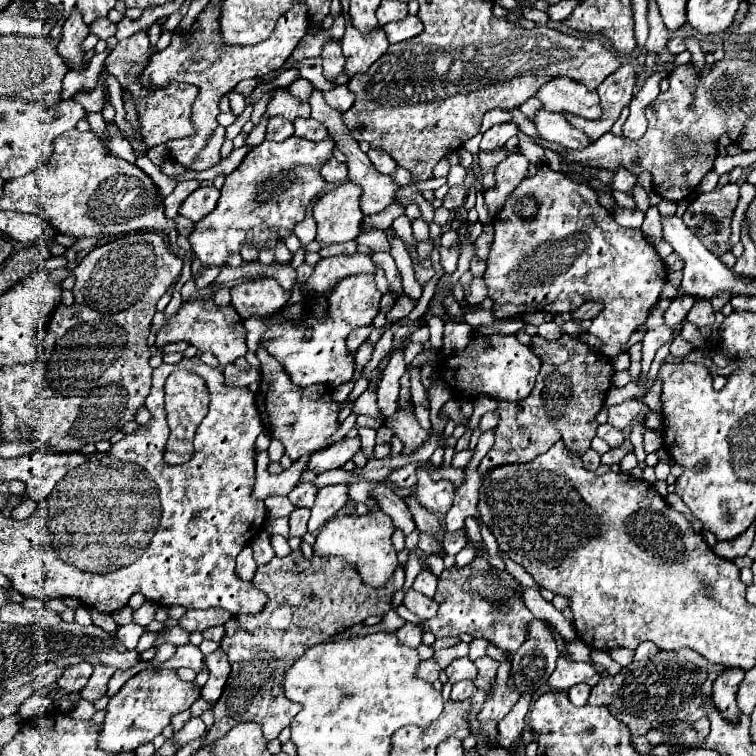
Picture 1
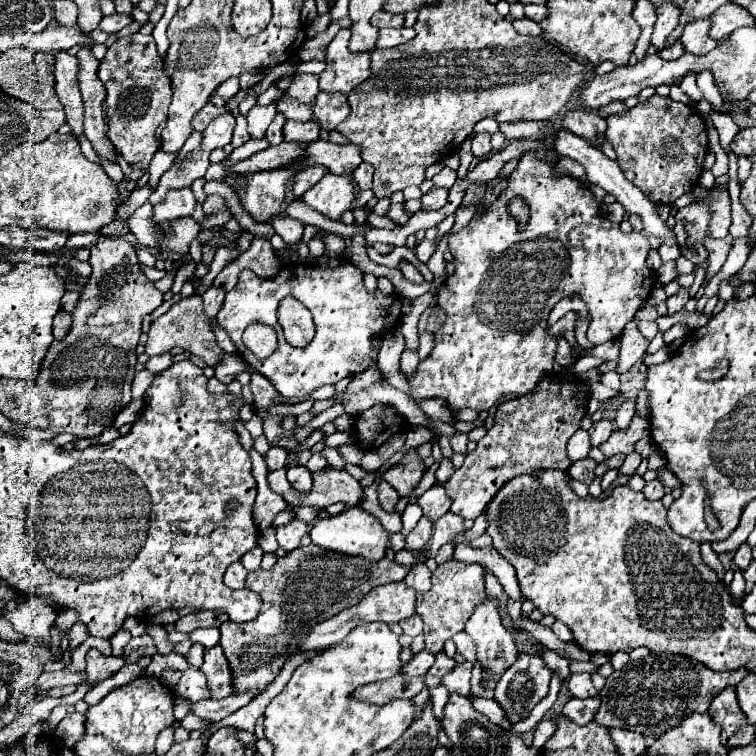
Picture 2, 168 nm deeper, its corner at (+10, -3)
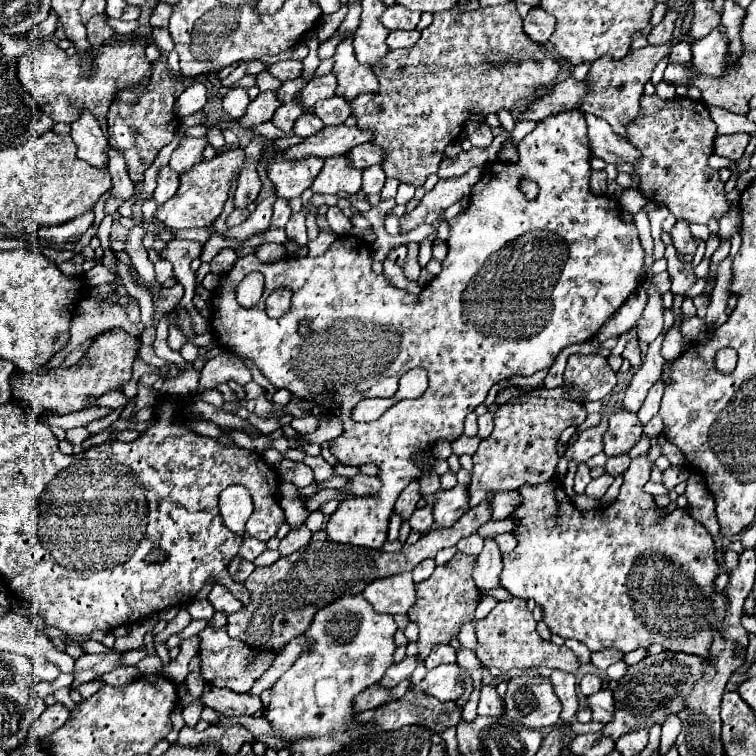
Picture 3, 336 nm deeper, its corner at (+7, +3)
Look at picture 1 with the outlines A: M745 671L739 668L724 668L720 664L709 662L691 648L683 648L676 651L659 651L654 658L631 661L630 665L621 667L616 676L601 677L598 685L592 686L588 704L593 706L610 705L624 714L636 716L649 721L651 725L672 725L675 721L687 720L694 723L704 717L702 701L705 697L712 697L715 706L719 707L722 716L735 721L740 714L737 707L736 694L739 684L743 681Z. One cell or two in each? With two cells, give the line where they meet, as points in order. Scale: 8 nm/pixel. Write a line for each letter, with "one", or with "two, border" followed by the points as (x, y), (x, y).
A: two, border (724, 668), (712, 682), (712, 696)

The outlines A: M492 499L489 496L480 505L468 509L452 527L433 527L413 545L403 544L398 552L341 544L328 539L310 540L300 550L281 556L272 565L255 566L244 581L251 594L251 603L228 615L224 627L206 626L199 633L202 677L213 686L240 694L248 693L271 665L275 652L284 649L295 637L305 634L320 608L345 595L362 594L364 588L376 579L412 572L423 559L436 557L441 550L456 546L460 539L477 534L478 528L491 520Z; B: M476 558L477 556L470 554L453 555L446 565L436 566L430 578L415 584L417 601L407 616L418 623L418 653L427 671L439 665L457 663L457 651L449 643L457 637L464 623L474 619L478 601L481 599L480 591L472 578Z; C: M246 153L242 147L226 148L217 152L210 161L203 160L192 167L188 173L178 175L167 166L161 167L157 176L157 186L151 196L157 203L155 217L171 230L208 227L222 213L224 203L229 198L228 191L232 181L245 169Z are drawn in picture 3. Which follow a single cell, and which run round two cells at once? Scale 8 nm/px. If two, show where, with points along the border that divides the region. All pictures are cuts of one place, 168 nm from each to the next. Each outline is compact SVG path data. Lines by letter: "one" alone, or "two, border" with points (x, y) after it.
A: two, border (225, 625), (227, 634), (232, 638), (238, 638), (250, 647), (274, 652)
B: two, border (448, 643), (438, 643), (423, 660)
C: two, border (179, 176), (179, 186), (175, 193), (166, 202), (157, 206)

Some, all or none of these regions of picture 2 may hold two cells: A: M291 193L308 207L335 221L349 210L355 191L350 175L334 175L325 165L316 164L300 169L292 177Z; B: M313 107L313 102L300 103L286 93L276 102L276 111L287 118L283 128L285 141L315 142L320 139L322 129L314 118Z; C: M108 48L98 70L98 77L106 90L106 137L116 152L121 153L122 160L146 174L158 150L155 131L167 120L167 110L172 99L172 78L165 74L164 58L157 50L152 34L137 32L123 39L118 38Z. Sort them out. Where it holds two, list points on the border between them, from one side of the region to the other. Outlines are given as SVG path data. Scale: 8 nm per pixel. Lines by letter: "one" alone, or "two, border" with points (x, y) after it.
A: two, border (327, 171), (302, 195), (302, 198)
B: two, border (314, 119), (307, 121), (287, 120)
C: one

